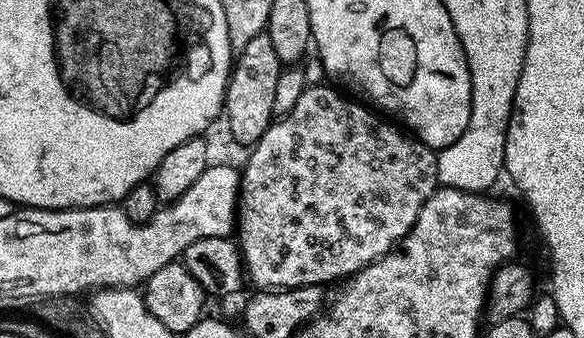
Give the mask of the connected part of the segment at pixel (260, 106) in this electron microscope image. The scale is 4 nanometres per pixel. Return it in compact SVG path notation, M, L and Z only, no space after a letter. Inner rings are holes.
M267 31L250 38L250 42L246 42L246 46L240 48L235 55L232 75L228 77L228 89L224 91L222 116L223 119L228 119L228 128L238 143L256 145L271 127L276 116L274 93L280 71L282 65Z

